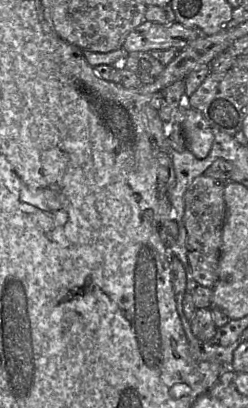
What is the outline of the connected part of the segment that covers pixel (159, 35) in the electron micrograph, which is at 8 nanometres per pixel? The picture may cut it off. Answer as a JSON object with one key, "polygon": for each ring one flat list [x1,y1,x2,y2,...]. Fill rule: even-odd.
{"polygon":[[143,21,127,35,122,48,128,53,181,50,201,35,199,30,185,27,176,21,164,25]]}

